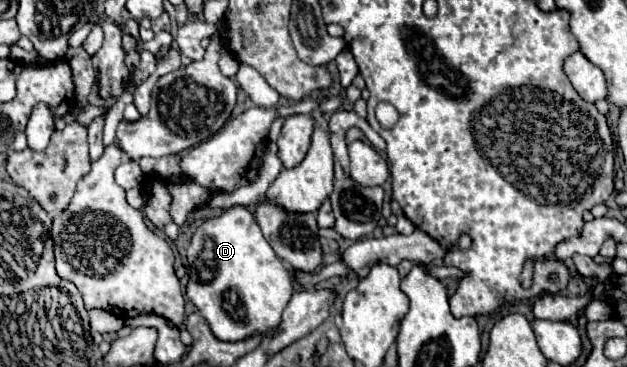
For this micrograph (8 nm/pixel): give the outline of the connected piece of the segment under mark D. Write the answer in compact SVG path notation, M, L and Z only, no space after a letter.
M231 206L219 216L205 218L187 248L187 262L187 296L219 340L237 342L253 332L275 334L281 312L293 294L293 280L261 234L253 212L245 206Z

